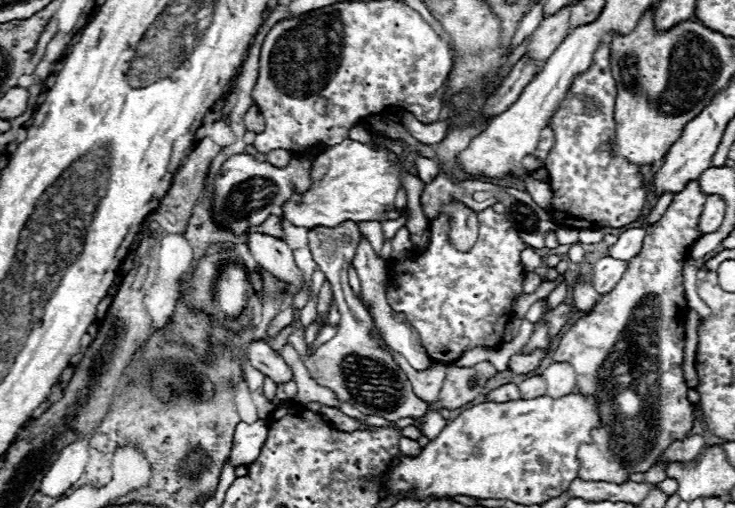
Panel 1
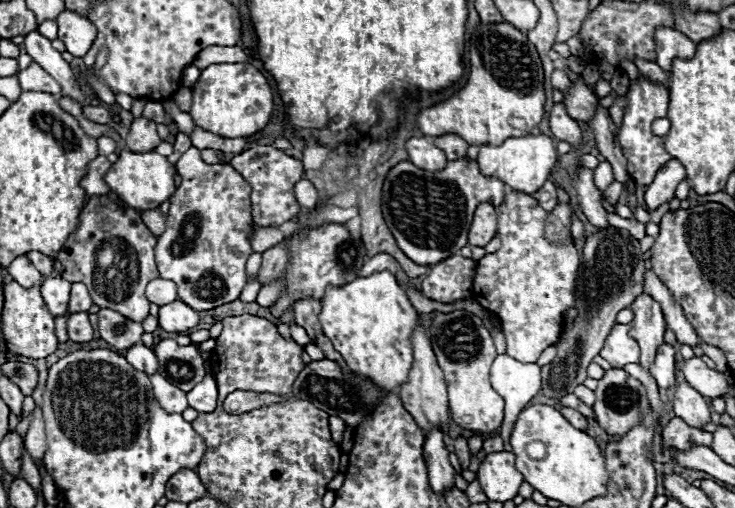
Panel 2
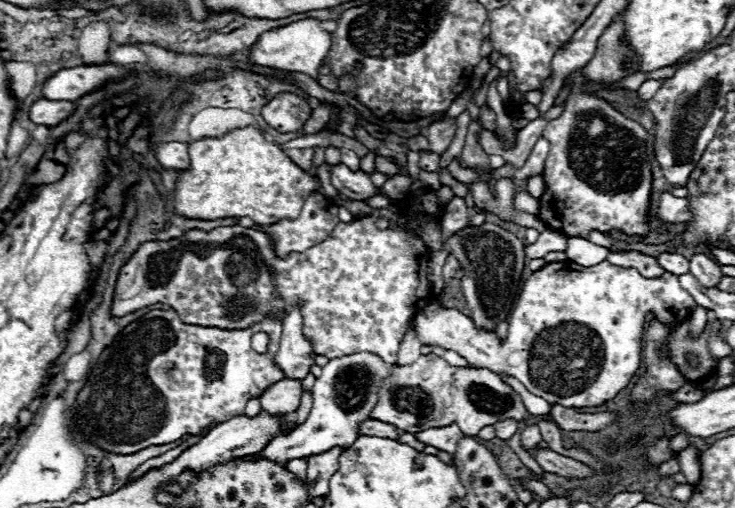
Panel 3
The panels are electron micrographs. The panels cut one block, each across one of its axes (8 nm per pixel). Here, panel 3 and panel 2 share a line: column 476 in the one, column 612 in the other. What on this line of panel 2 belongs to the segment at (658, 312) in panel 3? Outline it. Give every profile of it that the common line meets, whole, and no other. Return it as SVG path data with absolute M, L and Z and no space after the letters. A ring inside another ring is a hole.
M616 324L600 352L604 360L612 364L612 368L624 368L626 364L640 362L640 348L636 340L630 336L628 324Z

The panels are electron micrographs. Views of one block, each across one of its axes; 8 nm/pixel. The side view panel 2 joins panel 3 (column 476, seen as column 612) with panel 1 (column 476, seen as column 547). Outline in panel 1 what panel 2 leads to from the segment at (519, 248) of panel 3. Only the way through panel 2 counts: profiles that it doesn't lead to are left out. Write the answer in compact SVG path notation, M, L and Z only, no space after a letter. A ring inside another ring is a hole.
M480 362L472 368L456 368L452 366L446 380L444 380L444 386L440 390L440 396L436 400L436 404L428 404L428 410L434 408L434 410L456 410L456 408L462 408L464 404L472 402L480 392L482 388L486 386L486 382L490 378L496 376L496 368L490 364L490 362Z

